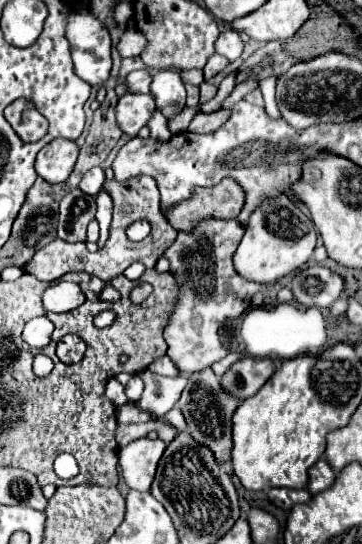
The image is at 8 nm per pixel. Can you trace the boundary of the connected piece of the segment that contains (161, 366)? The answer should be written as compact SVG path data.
M165 355L165 357L161 357L161 359L157 359L157 361L153 361L149 369L151 369L153 373L159 373L159 375L167 375L167 377L175 377L175 375L179 375L177 367L173 365L173 361L171 361L167 355Z

